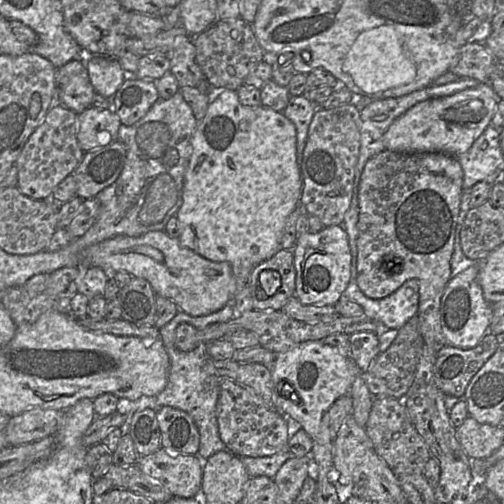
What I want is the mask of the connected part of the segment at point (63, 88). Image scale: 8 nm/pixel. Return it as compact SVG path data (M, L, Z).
M75 59L56 69L56 101L80 114L91 106L94 90L83 59Z

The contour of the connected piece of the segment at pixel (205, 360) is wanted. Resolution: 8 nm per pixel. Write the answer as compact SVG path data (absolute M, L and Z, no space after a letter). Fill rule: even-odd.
M227 304L222 309L205 316L191 316L183 311L179 311L170 322L159 329L160 339L169 356L170 369L166 387L155 397L155 401L159 407L174 407L190 415L199 430L200 443L197 456L201 459L202 463L215 453L228 450L220 438L216 415L219 386L223 377L214 374L214 359L208 354L206 343L201 343L195 349L188 352L183 352L175 347L176 328L181 323L187 323L197 329L204 329L211 324L228 322L235 315L236 311L232 304Z

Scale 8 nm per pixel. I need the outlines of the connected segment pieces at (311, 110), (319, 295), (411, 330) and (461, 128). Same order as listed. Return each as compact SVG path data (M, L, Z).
M304 95L290 96L288 105L282 112L296 128L298 164L306 145L309 125L317 108L318 105Z
M343 225L326 226L319 232L300 233L293 253L296 269L295 296L303 304L335 305L351 278L352 254Z
M417 313L398 329L398 335L389 348L380 352L371 362L365 374L367 386L374 397L403 399L414 381L422 355L424 340L419 330Z
M487 82L449 96L419 102L389 126L383 136L385 149L400 153L438 152L453 156L465 153L491 125L498 100Z

